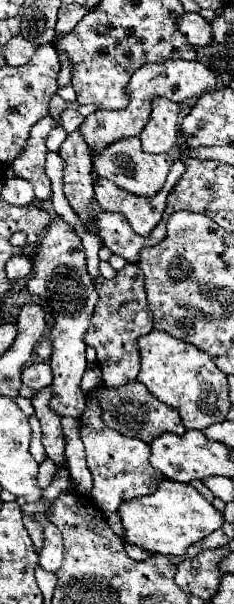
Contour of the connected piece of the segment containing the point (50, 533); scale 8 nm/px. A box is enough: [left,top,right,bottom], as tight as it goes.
[34,515,62,571]

